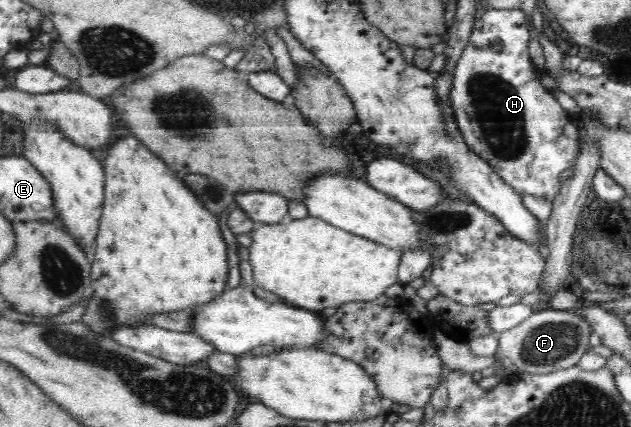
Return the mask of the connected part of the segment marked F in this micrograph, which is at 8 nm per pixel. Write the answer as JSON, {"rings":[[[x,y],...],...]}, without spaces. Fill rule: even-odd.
{"rings":[[[549,306],[537,309],[531,317],[525,319],[513,330],[500,334],[500,350],[497,358],[513,364],[517,372],[531,375],[568,369],[577,366],[590,347],[589,336],[593,333],[587,319],[577,313],[576,308],[568,311],[557,311]]]}

